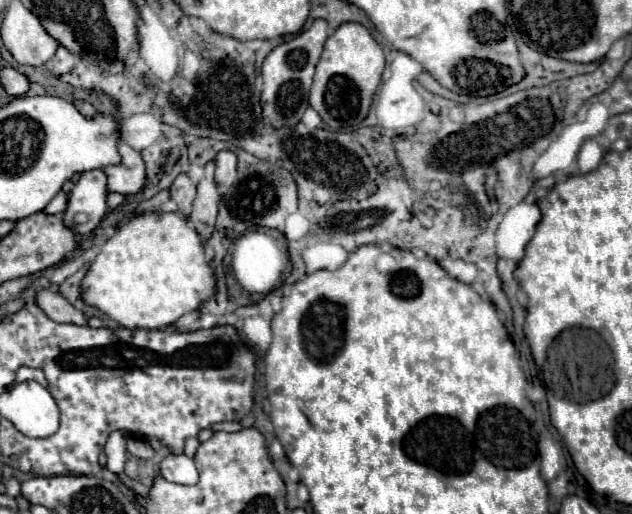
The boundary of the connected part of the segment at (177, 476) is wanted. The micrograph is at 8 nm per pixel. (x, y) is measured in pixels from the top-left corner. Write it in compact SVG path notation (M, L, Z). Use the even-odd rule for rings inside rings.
M168 454L160 462L160 474L174 484L196 484L198 482L198 470L194 466L194 460L186 454Z

